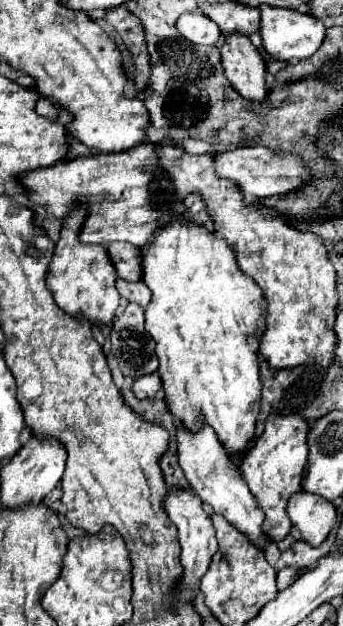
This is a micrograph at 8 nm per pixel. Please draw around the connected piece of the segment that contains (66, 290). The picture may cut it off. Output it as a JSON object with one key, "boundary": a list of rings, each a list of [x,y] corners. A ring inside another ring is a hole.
{"boundary":[[[74,211],[70,219],[62,221],[62,233],[56,243],[56,253],[50,263],[48,287],[54,293],[56,303],[72,317],[82,315],[90,323],[110,323],[116,317],[116,309],[120,305],[120,295],[116,291],[118,275],[114,271],[114,263],[110,263],[110,255],[106,255],[106,247],[102,245],[84,245],[78,239],[78,231],[82,231],[82,211]]]}

